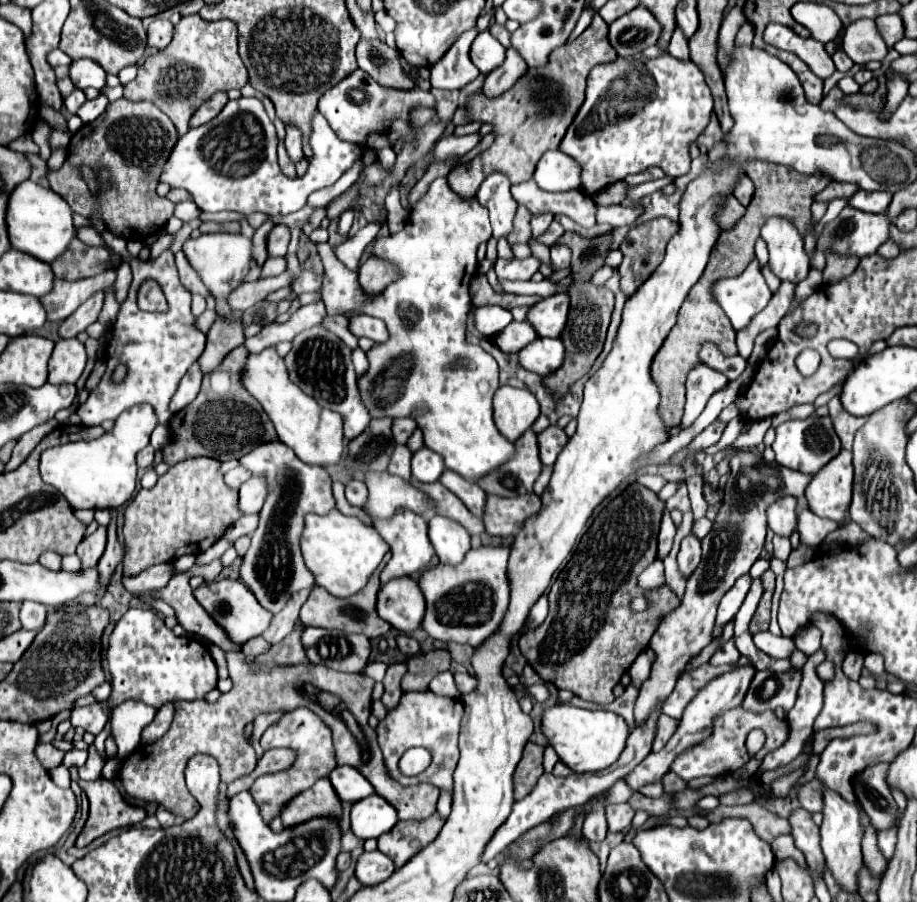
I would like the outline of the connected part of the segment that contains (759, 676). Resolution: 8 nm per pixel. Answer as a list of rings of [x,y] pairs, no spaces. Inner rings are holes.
[[[791,668],[789,672],[757,672],[741,706],[753,712],[779,708],[789,712],[795,704],[801,678],[801,668]]]

